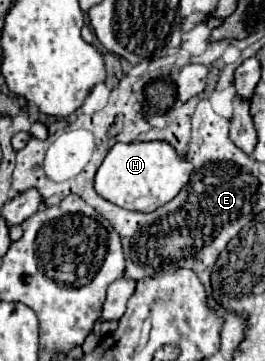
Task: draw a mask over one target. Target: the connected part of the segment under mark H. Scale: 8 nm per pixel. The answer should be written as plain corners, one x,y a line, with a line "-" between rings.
130,142
114,144
100,164
94,188
108,202
136,212
154,212
164,206
188,184
192,166
176,154
176,150
166,142

